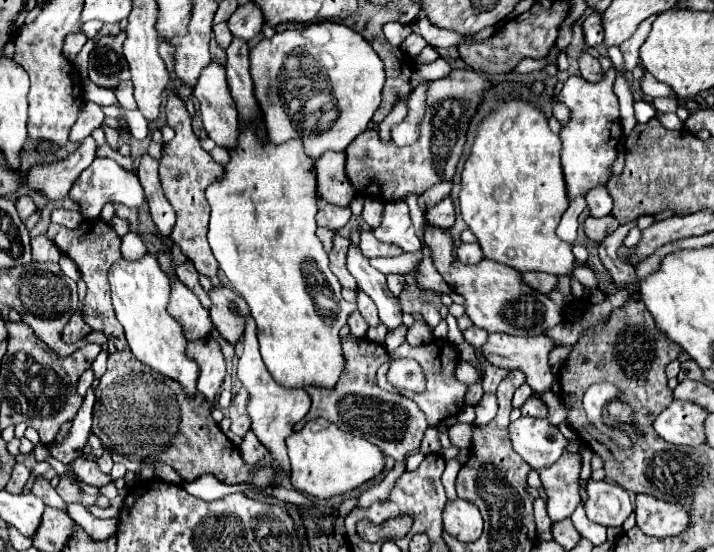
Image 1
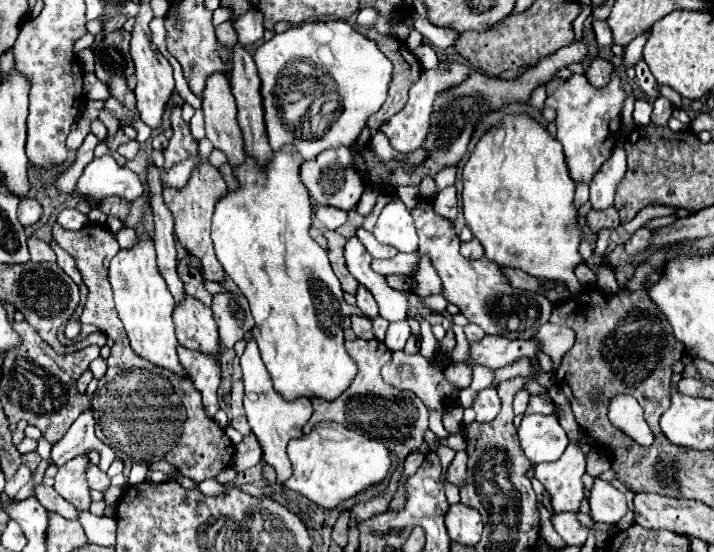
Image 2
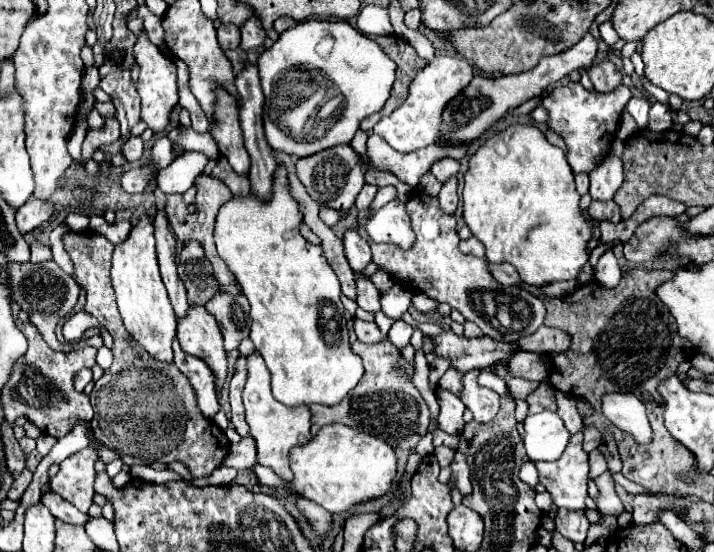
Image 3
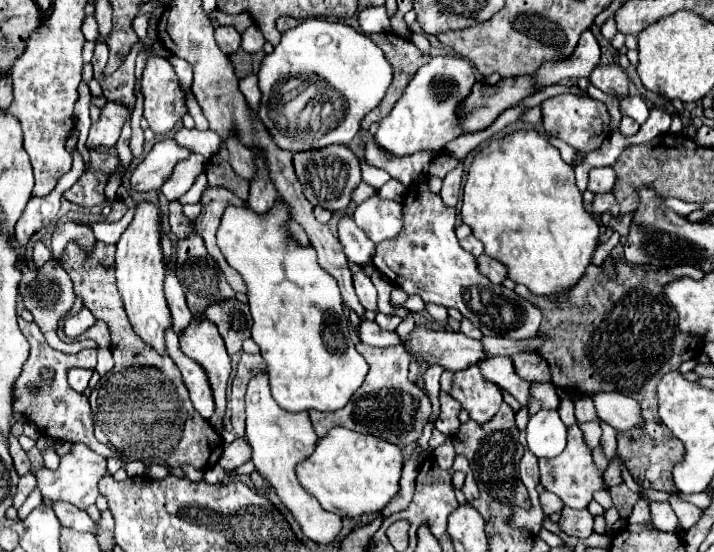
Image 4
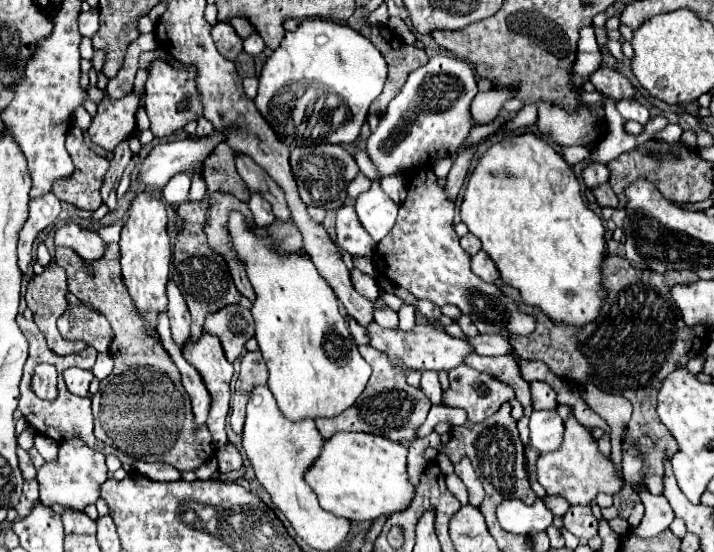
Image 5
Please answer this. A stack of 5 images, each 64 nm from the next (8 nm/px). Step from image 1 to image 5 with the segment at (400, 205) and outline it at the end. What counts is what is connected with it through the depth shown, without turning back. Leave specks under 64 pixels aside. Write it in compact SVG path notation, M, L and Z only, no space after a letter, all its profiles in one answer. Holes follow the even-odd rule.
M372 180L372 186L356 198L354 208L374 242L388 236L398 214L398 206L388 196L382 196L380 180Z

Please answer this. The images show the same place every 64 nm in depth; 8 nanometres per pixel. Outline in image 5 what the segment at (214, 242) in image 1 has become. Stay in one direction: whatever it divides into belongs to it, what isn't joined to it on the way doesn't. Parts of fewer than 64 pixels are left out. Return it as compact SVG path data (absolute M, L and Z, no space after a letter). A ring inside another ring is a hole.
M232 212L228 230L240 260L248 268L248 278L256 290L252 316L256 320L256 340L268 366L268 388L280 412L300 422L306 418L334 418L354 406L372 374L362 360L346 318L338 312L338 298L326 280L316 272L310 256L288 254L284 260L272 252L272 238L258 238L248 232L244 216Z

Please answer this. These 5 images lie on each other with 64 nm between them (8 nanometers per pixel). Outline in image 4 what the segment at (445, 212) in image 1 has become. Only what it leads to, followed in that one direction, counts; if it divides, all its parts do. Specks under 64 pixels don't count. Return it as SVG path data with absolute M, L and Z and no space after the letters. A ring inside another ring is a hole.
M464 160L458 162L458 166L448 172L448 176L444 178L444 186L442 186L442 200L448 206L456 206L458 202L458 194L460 194L460 184L462 184L462 174L464 174Z

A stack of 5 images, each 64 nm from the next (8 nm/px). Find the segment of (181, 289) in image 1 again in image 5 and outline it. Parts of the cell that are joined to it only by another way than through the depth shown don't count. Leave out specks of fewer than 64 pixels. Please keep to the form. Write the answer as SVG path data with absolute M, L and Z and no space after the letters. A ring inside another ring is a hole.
M204 332L204 336L200 340L196 340L196 344L192 344L192 340L190 340L182 348L182 354L200 372L202 382L204 382L204 386L210 392L212 406L210 406L210 416L206 420L206 426L212 432L212 444L214 444L214 448L220 450L226 444L226 416L228 416L228 402L230 402L230 380L232 380L232 372L234 372L232 364L228 364L228 360L224 360L220 342L212 334L208 334L208 332Z

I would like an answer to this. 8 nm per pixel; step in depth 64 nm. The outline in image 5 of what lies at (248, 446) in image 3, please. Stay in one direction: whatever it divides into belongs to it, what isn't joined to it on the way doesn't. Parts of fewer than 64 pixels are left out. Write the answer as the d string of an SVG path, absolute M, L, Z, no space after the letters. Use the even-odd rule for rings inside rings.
M226 444L224 448L220 448L220 452L216 452L216 456L218 456L220 474L234 472L234 470L240 470L242 468L242 456L240 456L238 448L232 446L232 444Z

